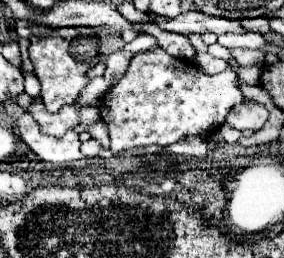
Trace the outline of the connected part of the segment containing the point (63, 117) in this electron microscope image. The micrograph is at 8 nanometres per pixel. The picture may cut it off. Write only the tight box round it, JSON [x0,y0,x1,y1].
[30,98,80,136]

